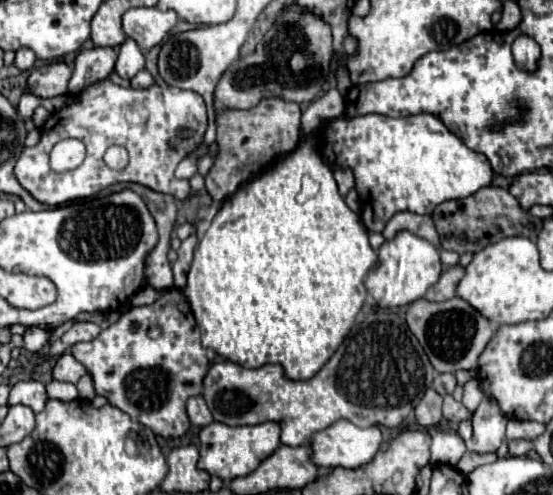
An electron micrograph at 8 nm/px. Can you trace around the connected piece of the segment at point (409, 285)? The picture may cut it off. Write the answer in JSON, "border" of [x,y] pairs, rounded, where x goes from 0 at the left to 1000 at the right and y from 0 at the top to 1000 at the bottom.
{"border":[[[723,467],[684,503],[684,535],[662,560],[662,584],[687,620],[727,620],[767,600],[770,584],[796,560],[799,535],[792,503],[741,467]]]}

